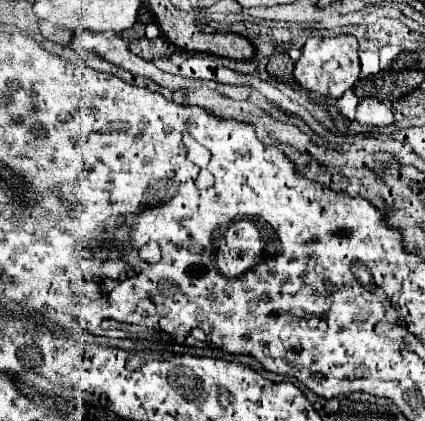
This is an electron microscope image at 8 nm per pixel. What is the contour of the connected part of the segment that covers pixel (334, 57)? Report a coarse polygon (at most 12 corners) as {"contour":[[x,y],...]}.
{"contour":[[354,35],[310,37],[298,85],[338,99],[358,81]]}

